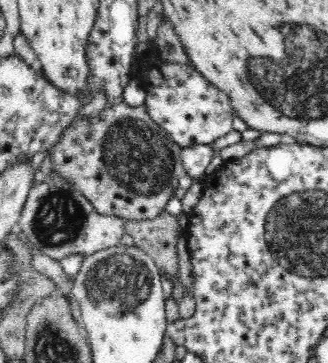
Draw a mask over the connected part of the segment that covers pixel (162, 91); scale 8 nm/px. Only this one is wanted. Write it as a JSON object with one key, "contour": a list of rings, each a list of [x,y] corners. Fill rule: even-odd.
{"contour":[[[158,60],[141,73],[146,107],[153,121],[166,131],[181,148],[210,145],[233,131],[235,111],[228,95],[209,83],[191,64],[165,63]]]}

